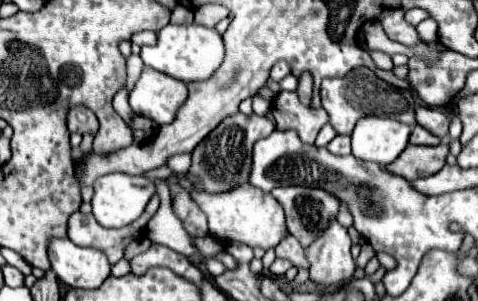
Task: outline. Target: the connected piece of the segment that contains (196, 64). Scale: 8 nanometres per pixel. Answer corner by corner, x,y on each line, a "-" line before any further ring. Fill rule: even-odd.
169,23
157,33
157,43
153,47
141,47
141,59
147,67
185,83
203,81
211,77
217,71
217,67
223,63
223,55
225,55
223,37
217,33
217,29
209,29
197,23
191,25

